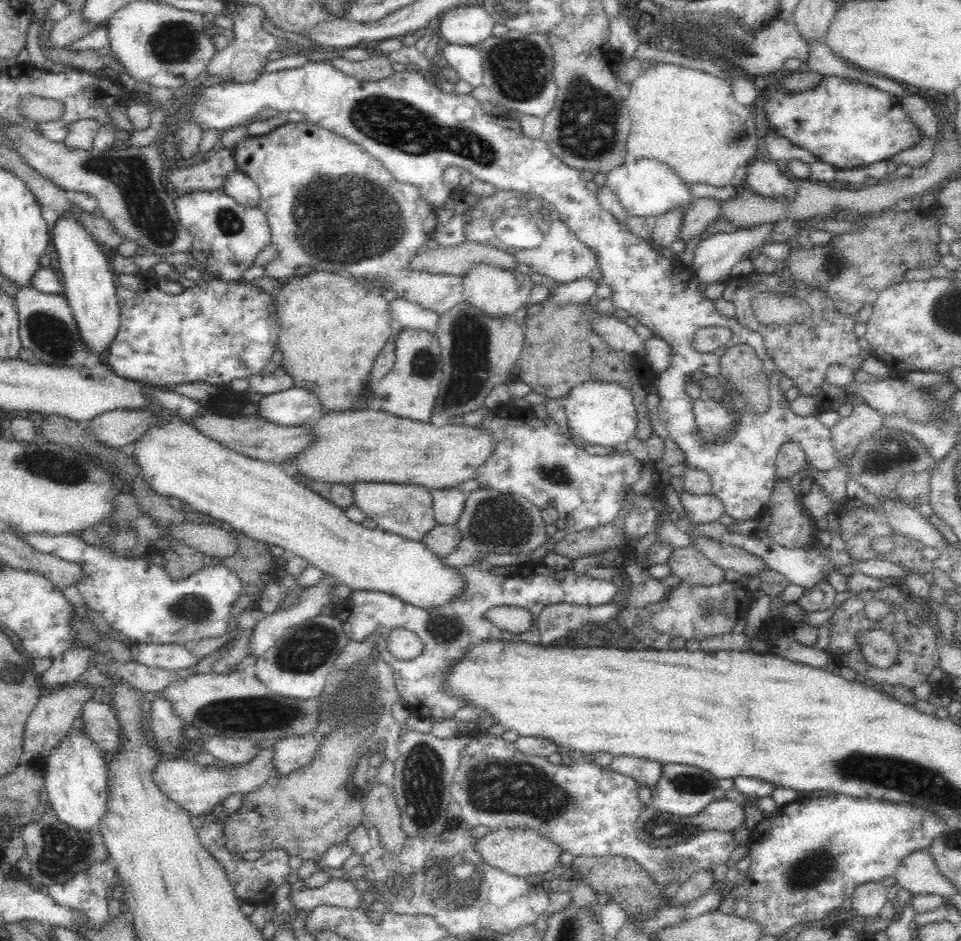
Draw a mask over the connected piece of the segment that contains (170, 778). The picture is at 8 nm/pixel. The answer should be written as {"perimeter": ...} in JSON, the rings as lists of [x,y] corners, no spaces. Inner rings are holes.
{"perimeter":[[[262,750],[258,752],[258,756],[254,756],[250,762],[240,764],[236,768],[230,766],[198,766],[192,760],[166,760],[160,762],[156,772],[154,772],[154,780],[160,784],[162,792],[172,798],[180,808],[184,808],[186,812],[194,816],[206,816],[208,812],[212,812],[214,806],[218,806],[220,802],[226,804],[226,800],[232,794],[250,794],[260,790],[268,778],[272,778],[274,766],[272,766],[272,750]]]}

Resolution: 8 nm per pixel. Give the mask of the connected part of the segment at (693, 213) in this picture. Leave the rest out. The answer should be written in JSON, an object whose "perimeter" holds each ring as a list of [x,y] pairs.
{"perimeter":[[[696,198],[694,200],[694,206],[684,214],[678,240],[684,240],[688,244],[696,236],[700,236],[708,228],[708,224],[716,222],[718,204],[720,202],[722,200],[710,200],[710,198],[704,198],[702,200],[702,198]]]}

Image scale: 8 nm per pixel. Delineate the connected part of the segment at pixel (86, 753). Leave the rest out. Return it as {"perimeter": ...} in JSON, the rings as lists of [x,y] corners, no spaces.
{"perimeter":[[[76,724],[70,734],[46,756],[46,794],[52,814],[72,830],[92,832],[98,830],[108,808],[108,760],[106,752],[96,746],[80,724]]]}

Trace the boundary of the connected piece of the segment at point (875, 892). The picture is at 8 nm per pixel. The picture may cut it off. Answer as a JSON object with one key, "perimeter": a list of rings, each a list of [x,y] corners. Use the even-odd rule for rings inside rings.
{"perimeter":[[[866,882],[856,888],[848,906],[864,918],[878,918],[888,902],[888,888],[882,882]]]}

